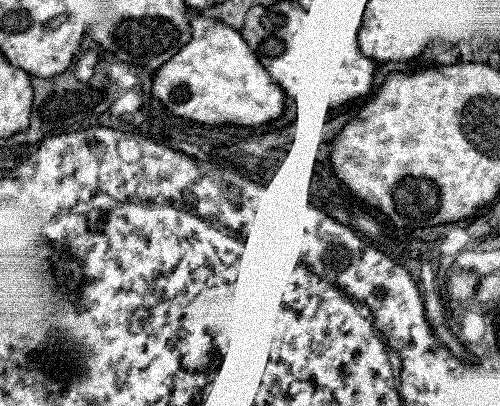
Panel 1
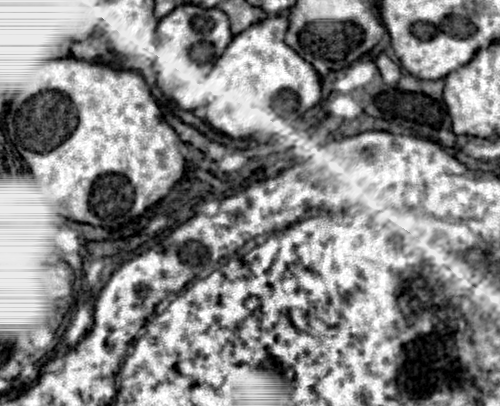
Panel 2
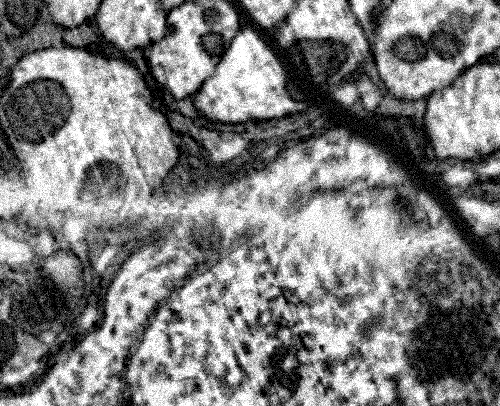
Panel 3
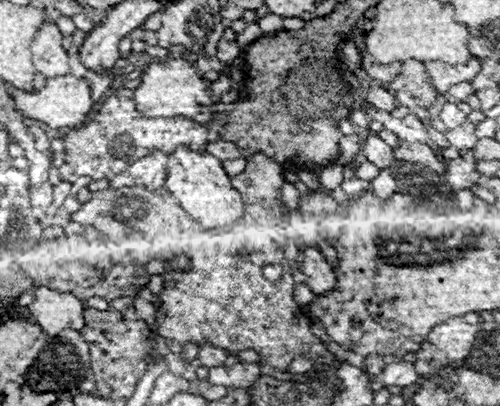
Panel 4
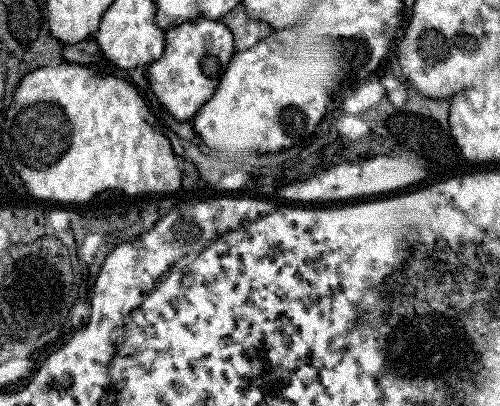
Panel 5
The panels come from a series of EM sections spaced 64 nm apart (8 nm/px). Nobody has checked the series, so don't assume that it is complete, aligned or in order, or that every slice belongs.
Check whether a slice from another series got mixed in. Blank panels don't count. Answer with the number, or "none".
4

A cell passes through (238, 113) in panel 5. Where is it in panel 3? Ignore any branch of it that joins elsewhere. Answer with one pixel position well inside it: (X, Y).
(271, 73)

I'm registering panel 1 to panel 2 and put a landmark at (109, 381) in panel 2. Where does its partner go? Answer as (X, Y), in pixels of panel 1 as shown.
(406, 380)

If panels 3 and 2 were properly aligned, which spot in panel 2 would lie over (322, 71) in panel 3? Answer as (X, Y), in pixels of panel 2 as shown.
(340, 50)

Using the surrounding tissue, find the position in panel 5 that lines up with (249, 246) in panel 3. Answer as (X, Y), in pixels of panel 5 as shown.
(230, 240)

